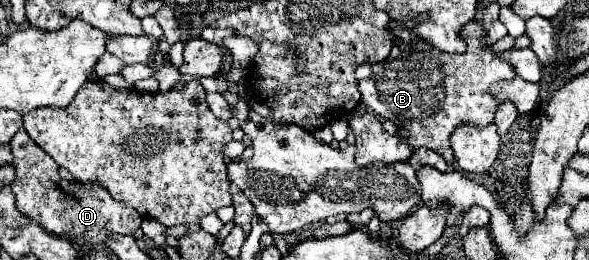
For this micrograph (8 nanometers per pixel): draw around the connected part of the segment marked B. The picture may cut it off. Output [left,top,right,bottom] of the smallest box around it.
[358,23,516,163]

